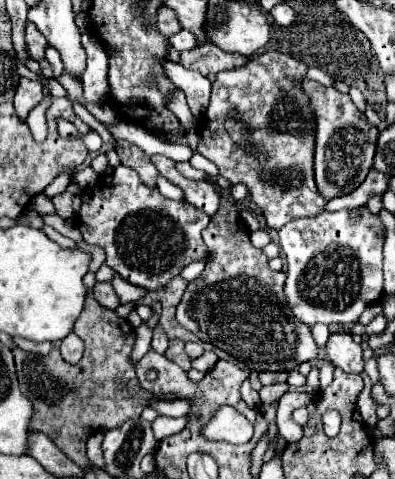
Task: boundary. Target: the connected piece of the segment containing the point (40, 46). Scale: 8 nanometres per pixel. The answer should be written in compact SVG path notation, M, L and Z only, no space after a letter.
M35 23L25 25L25 43L27 43L27 53L31 59L35 59L35 61L45 59L47 43L45 43L45 37L37 31Z

